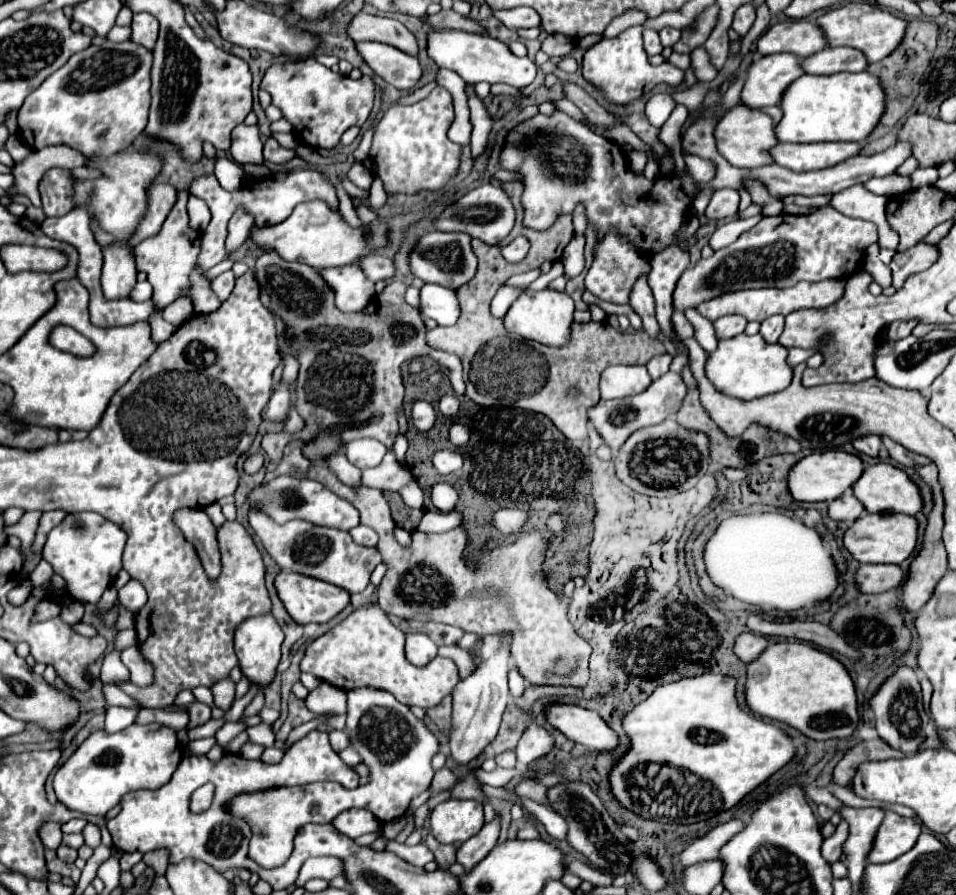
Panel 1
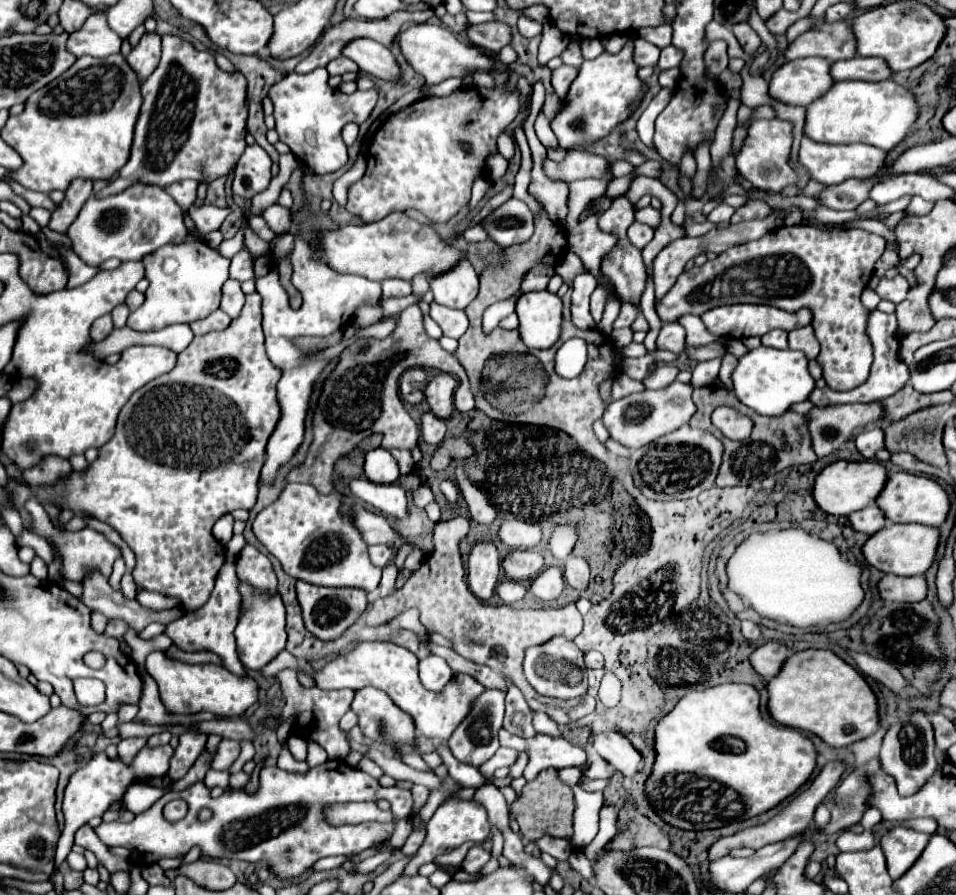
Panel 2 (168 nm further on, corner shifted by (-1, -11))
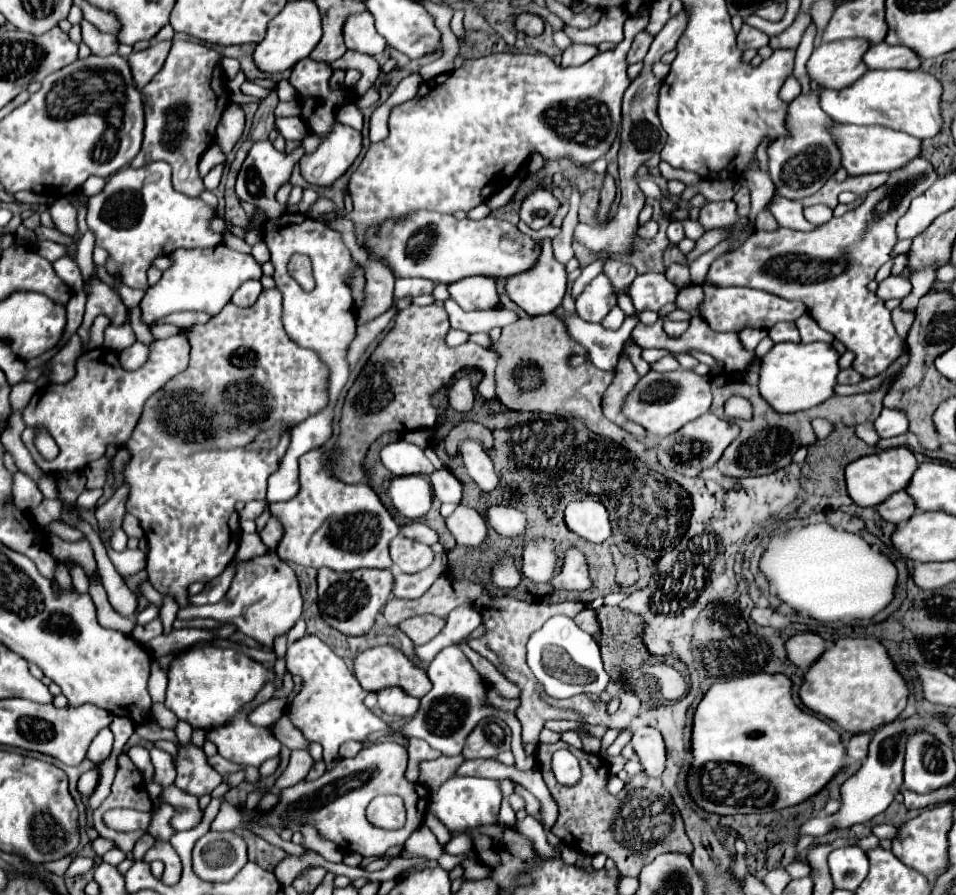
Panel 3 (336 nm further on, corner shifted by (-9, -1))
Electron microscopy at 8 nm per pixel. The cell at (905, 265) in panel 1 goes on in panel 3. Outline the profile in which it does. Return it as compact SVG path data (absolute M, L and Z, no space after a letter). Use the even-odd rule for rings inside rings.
M889 275L885 281L879 283L879 289L877 289L877 295L883 297L885 301L887 299L893 299L893 297L907 297L911 293L911 281L905 279L905 277L899 277L899 275Z

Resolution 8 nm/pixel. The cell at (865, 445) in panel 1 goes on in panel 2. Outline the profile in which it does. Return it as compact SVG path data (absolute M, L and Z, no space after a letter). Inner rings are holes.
M879 425L865 429L863 433L857 435L857 451L865 457L865 459L873 459L875 451L885 447L885 433Z

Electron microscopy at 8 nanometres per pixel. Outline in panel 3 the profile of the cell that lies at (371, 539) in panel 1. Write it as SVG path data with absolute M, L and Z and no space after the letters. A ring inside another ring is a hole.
M397 535L389 543L389 553L393 559L393 567L401 573L417 573L429 567L433 561L433 551L427 545L401 535Z

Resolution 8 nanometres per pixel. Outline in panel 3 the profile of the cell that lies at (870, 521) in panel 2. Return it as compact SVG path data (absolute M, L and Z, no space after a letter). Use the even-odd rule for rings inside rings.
M897 491L887 501L877 505L877 511L879 511L881 519L899 525L913 515L915 505L913 505L913 499L905 491Z

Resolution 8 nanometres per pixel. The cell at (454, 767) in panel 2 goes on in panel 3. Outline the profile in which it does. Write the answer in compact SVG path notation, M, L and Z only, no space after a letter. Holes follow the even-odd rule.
M513 783L515 785L515 791L517 791L517 795L521 795L526 802L525 810L527 814L533 815L540 823L541 823L541 815L539 813L540 803L539 801L523 787L523 785L519 785L519 783Z

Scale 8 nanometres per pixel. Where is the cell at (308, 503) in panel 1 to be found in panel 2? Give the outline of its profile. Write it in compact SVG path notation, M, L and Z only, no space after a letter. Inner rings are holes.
M357 509L355 523L357 523L363 539L369 545L387 545L387 547L395 547L395 549L401 549L403 545L407 545L407 539L401 537L383 515L369 513L365 509Z

